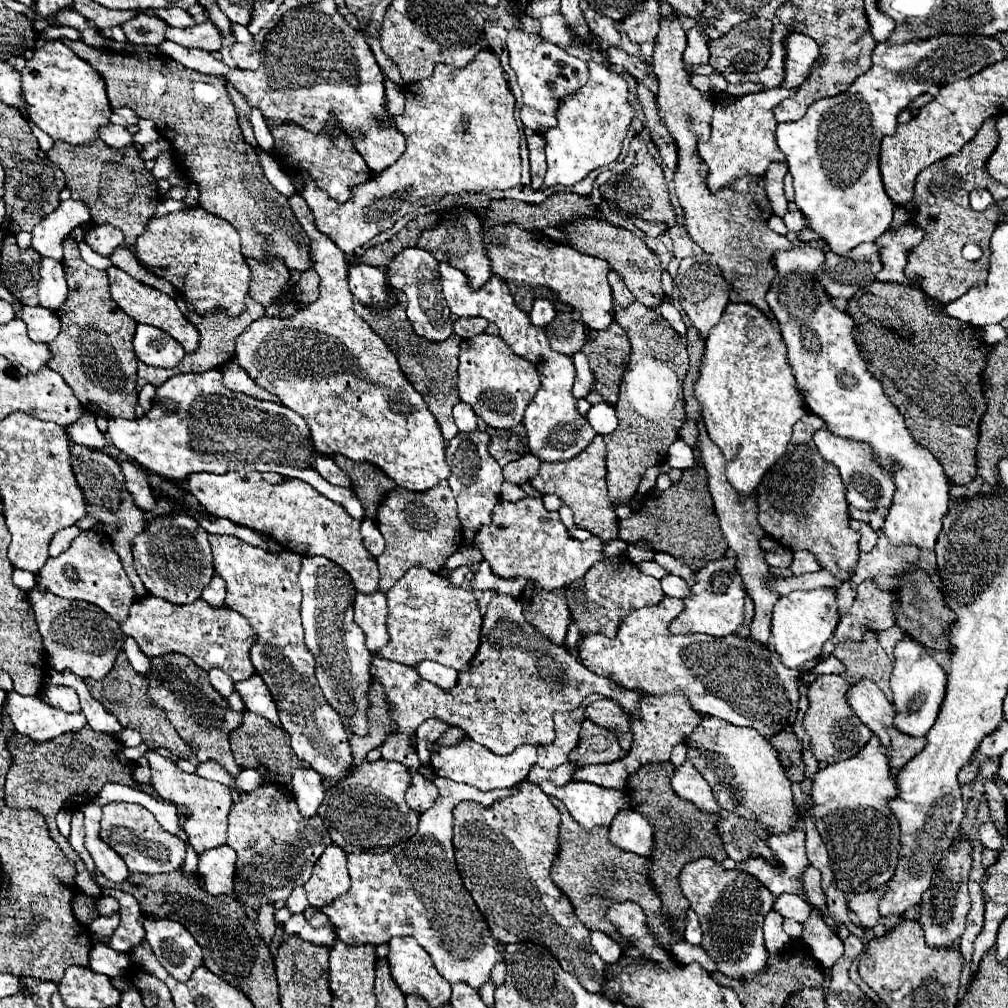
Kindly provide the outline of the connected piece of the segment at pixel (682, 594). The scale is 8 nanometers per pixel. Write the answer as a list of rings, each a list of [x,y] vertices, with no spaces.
[[[666,576],[662,578],[662,592],[664,596],[670,596],[670,598],[688,598],[690,596],[690,586],[680,578],[680,576]]]

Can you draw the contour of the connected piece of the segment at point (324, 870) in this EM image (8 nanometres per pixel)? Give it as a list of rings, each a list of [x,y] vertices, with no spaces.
[[[332,844],[320,856],[320,862],[314,866],[312,878],[304,884],[304,890],[308,894],[310,904],[318,908],[324,902],[332,902],[332,898],[346,894],[348,886],[350,876],[346,868],[346,854],[342,848]]]

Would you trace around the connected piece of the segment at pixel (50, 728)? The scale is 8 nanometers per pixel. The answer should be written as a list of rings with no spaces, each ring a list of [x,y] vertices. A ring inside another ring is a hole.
[[[14,690],[6,694],[4,712],[20,734],[34,742],[46,742],[66,732],[76,732],[86,726],[82,712],[66,714],[48,706],[40,696],[20,696]]]

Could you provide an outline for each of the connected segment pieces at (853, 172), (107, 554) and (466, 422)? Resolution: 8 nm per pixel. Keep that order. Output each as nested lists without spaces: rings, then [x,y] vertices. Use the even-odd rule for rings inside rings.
[[[940,34],[936,38],[912,40],[902,46],[880,42],[872,54],[872,68],[856,78],[848,92],[814,102],[802,120],[778,124],[776,142],[786,156],[790,174],[794,176],[794,202],[806,214],[808,226],[818,232],[836,254],[846,254],[862,242],[874,242],[892,224],[894,204],[884,192],[878,156],[880,140],[896,132],[898,112],[908,108],[914,98],[926,94],[932,86],[944,86],[954,80],[968,78],[1000,60],[1006,60],[1004,46],[998,40],[986,36]]]
[[[96,530],[80,532],[66,552],[62,552],[58,558],[50,558],[50,564],[46,564],[46,590],[60,598],[86,600],[96,604],[116,622],[124,622],[128,618],[128,610],[136,598],[134,586],[112,548],[110,536]]]
[[[458,402],[454,406],[454,420],[456,420],[456,426],[460,432],[474,432],[478,430],[478,418],[474,414],[474,410],[464,404],[464,402]]]

